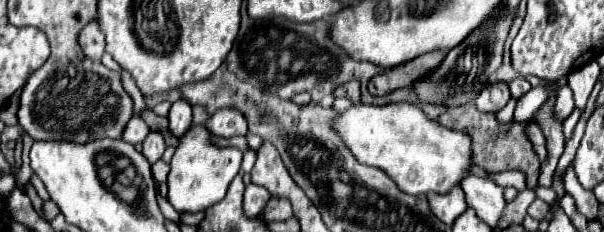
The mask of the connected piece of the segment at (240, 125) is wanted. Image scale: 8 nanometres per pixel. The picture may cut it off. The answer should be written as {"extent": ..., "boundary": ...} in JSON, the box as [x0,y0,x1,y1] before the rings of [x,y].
{"extent":[205,109,247,137],"boundary":[[[221,109],[221,111],[213,113],[205,121],[205,127],[215,137],[235,137],[235,135],[247,133],[245,117],[239,111],[233,111],[233,109]]]}

